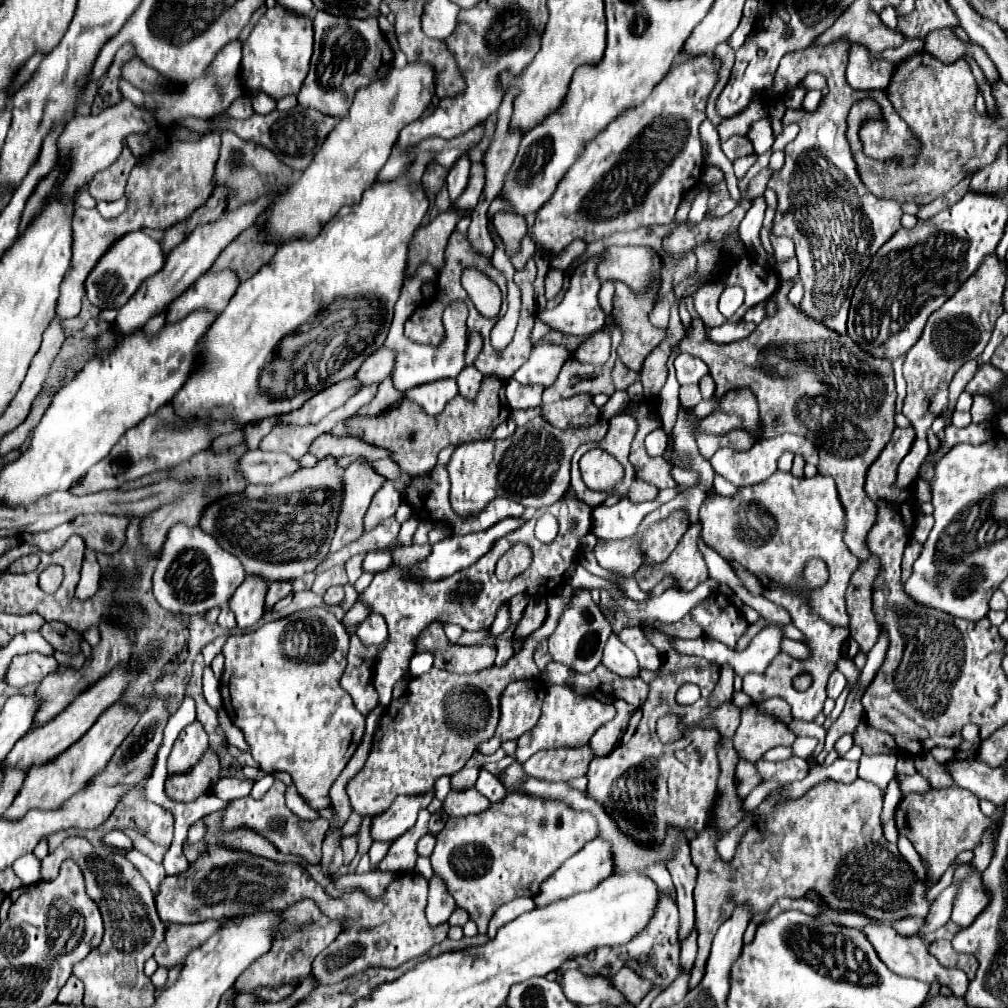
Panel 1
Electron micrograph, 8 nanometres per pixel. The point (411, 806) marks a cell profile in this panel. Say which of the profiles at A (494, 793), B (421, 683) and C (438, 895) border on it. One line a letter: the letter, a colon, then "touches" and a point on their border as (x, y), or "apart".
A: apart
B: touches (402, 794)
C: apart

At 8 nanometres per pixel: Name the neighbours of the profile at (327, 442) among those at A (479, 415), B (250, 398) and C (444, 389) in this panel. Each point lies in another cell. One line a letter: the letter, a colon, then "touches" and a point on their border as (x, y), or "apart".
A: touches (370, 444)
B: apart
C: apart

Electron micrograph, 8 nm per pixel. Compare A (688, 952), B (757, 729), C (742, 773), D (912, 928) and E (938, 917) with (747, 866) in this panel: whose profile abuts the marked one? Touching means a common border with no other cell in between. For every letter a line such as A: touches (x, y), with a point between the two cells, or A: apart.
A: touches (697, 949)
B: touches (735, 750)
C: touches (734, 781)
D: touches (906, 917)
E: touches (929, 910)

